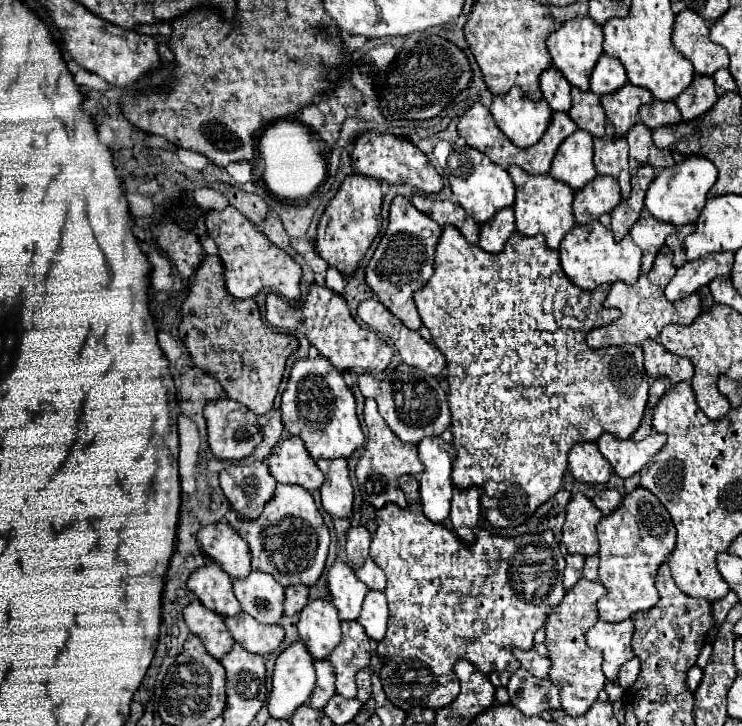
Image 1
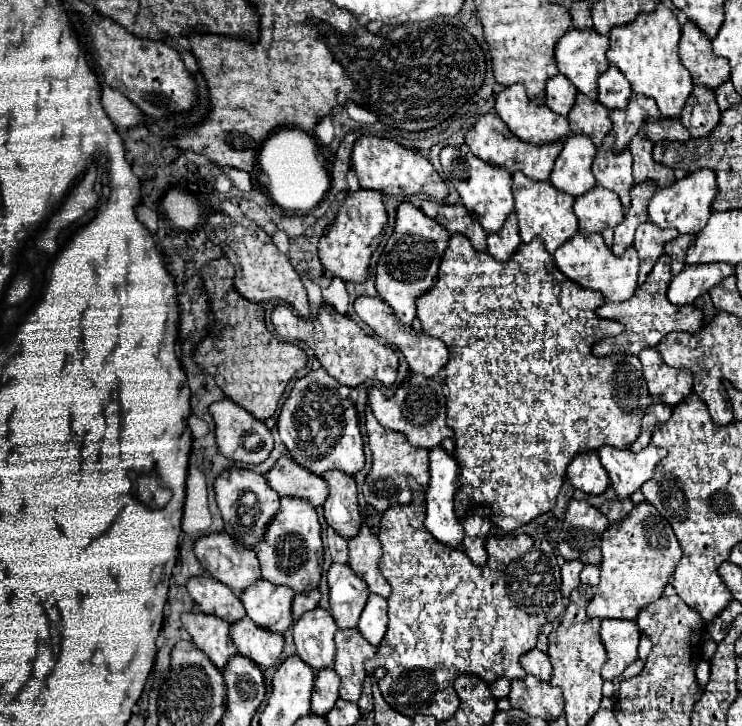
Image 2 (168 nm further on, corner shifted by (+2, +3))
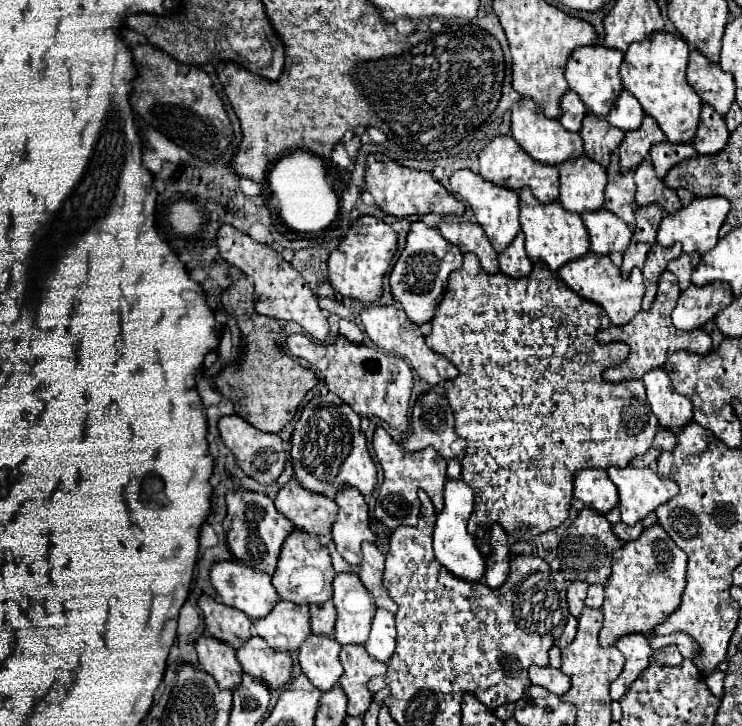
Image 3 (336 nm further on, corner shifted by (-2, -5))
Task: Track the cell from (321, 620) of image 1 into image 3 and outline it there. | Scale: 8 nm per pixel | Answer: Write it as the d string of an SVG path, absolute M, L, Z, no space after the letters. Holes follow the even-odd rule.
M310 634L298 652L302 672L318 690L330 690L342 676L342 664L338 658L340 644L330 634Z

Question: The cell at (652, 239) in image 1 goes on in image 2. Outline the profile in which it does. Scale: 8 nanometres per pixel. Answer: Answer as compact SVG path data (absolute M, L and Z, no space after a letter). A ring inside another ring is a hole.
M652 222L638 226L634 250L638 252L638 258L640 258L640 272L638 272L638 284L640 286L644 284L646 276L650 274L656 260L662 256L664 244L674 240L676 236L678 236L678 230L658 230L658 226L654 226Z

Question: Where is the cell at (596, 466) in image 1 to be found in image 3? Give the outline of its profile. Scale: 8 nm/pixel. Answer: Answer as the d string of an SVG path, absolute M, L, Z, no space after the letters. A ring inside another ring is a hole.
M584 468L574 476L574 498L584 502L584 506L606 514L618 504L618 490L614 490L614 484L604 470Z

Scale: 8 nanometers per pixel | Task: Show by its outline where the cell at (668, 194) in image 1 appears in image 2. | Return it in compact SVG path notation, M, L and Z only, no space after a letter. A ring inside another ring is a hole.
M708 168L698 170L678 180L674 186L668 186L666 190L656 190L648 206L650 220L658 228L676 228L680 234L698 234L706 226L712 214L712 202L716 200L716 196L718 196L718 184L714 172Z

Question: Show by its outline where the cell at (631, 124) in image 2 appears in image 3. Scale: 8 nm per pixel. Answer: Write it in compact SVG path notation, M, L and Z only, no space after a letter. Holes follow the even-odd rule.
M644 116L642 126L630 134L624 134L624 140L618 146L622 172L636 168L644 158L648 158L650 146L664 142L664 140L666 140L666 136L662 134L658 122L654 122L654 118L650 118L650 116Z

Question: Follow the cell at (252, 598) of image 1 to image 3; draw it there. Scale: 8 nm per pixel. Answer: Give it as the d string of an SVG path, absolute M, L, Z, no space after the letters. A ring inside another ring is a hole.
M276 602L266 618L254 618L254 630L268 642L270 648L280 652L296 650L310 636L310 614L306 604Z

